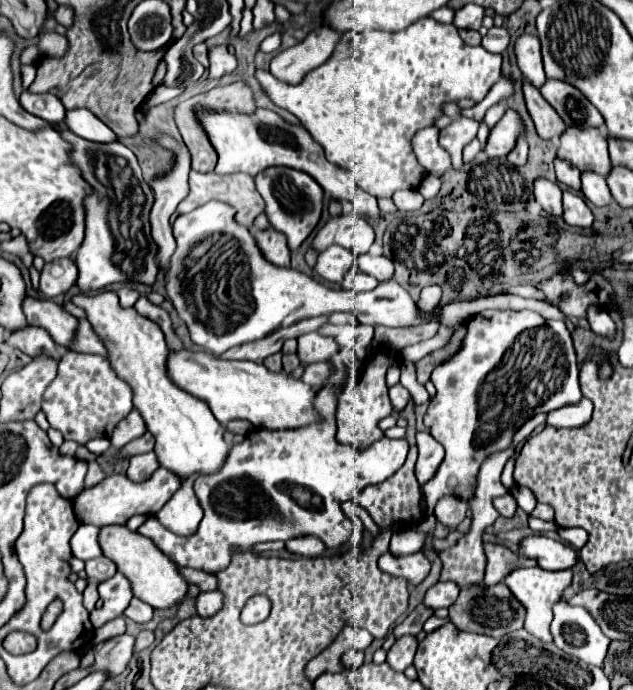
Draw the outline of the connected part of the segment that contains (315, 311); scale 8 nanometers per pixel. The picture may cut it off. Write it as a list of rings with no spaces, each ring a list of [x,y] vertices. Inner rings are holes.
[[[208,202],[190,214],[182,214],[174,220],[172,228],[178,248],[170,260],[166,278],[168,298],[172,300],[178,316],[186,322],[192,342],[208,352],[214,352],[214,356],[220,356],[228,348],[260,340],[300,318],[314,318],[332,312],[352,312],[362,324],[382,324],[392,328],[420,326],[434,318],[438,318],[442,326],[458,326],[464,324],[466,318],[472,318],[488,308],[528,308],[544,314],[544,318],[566,320],[556,306],[516,294],[496,294],[454,304],[438,304],[434,310],[422,312],[408,290],[404,290],[396,280],[380,282],[380,286],[372,292],[326,288],[294,268],[276,268],[264,260],[252,232],[234,220],[234,208],[224,202]]]

